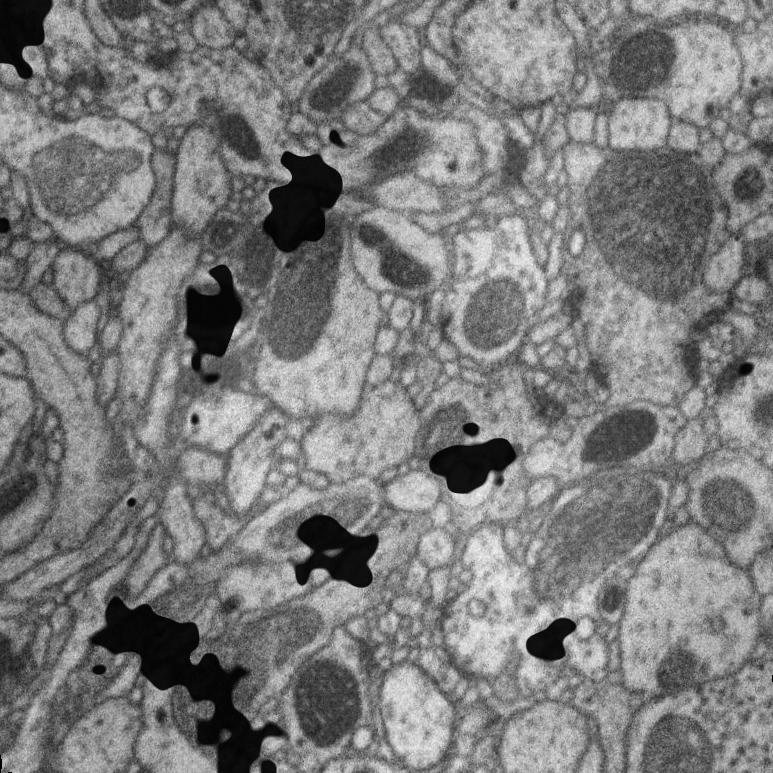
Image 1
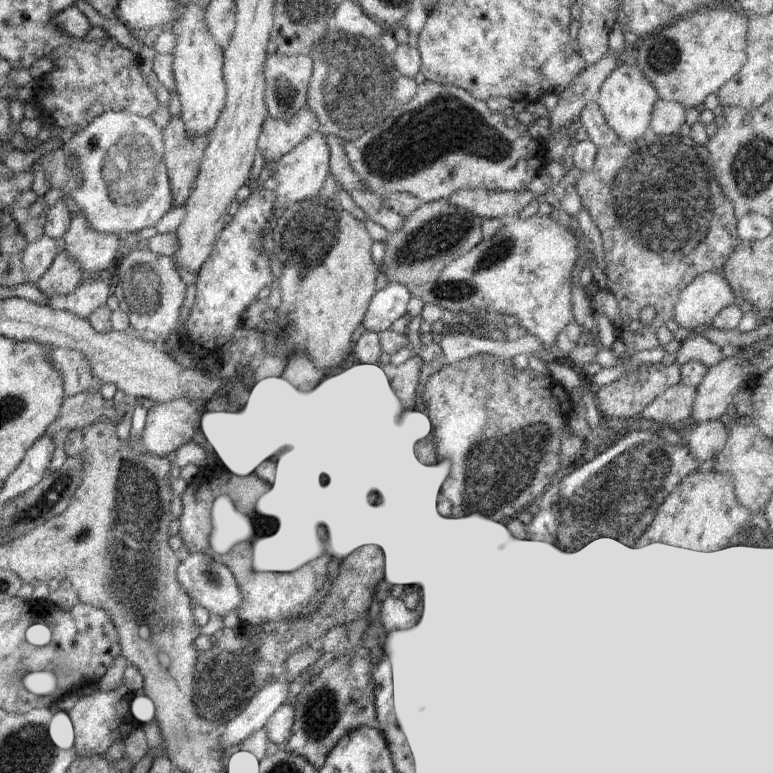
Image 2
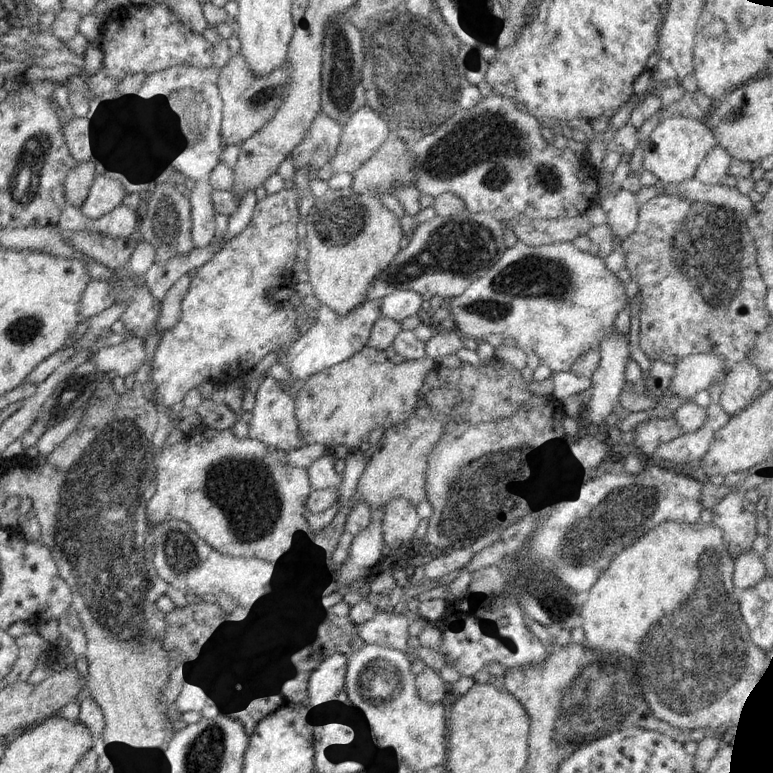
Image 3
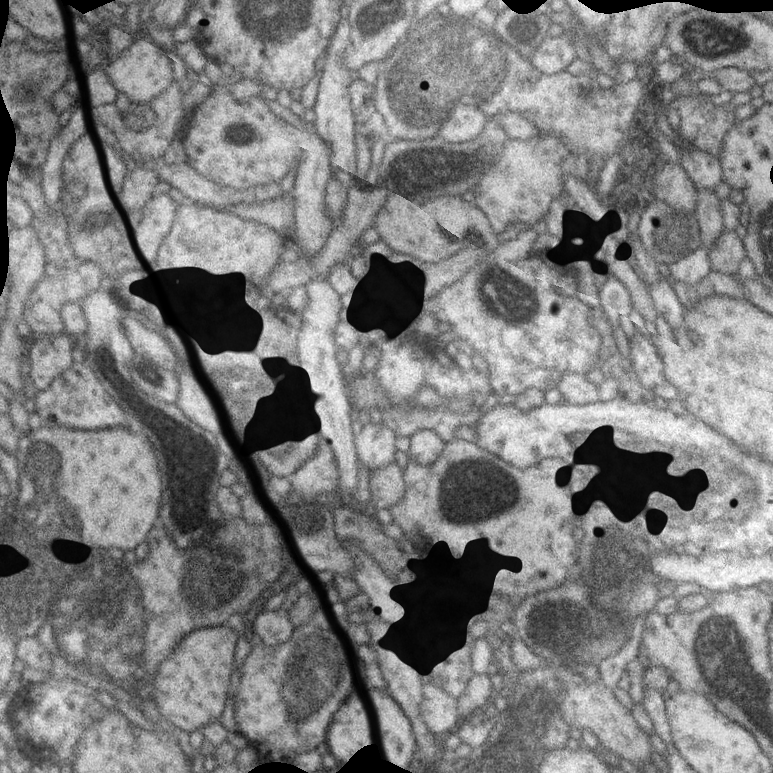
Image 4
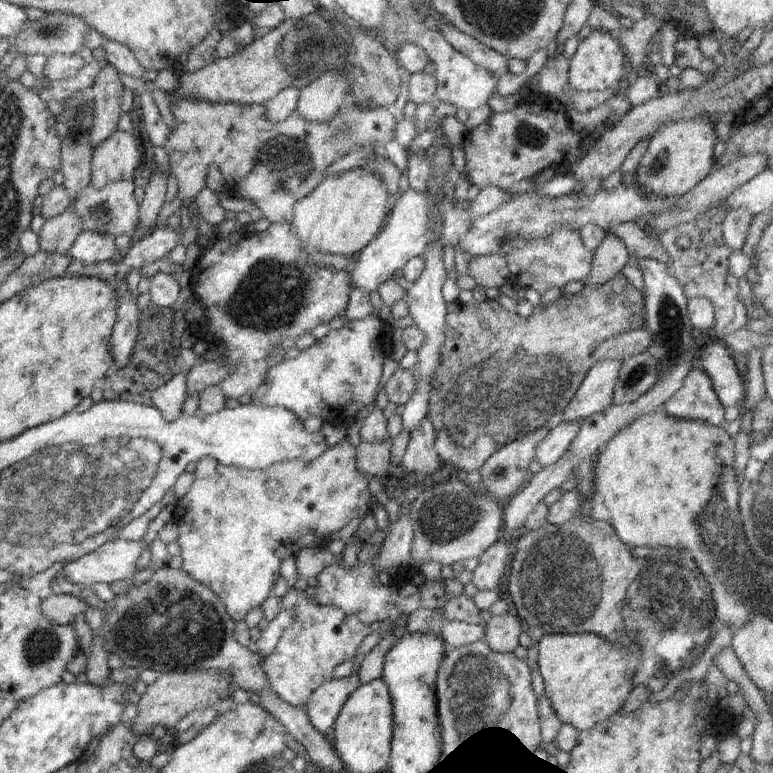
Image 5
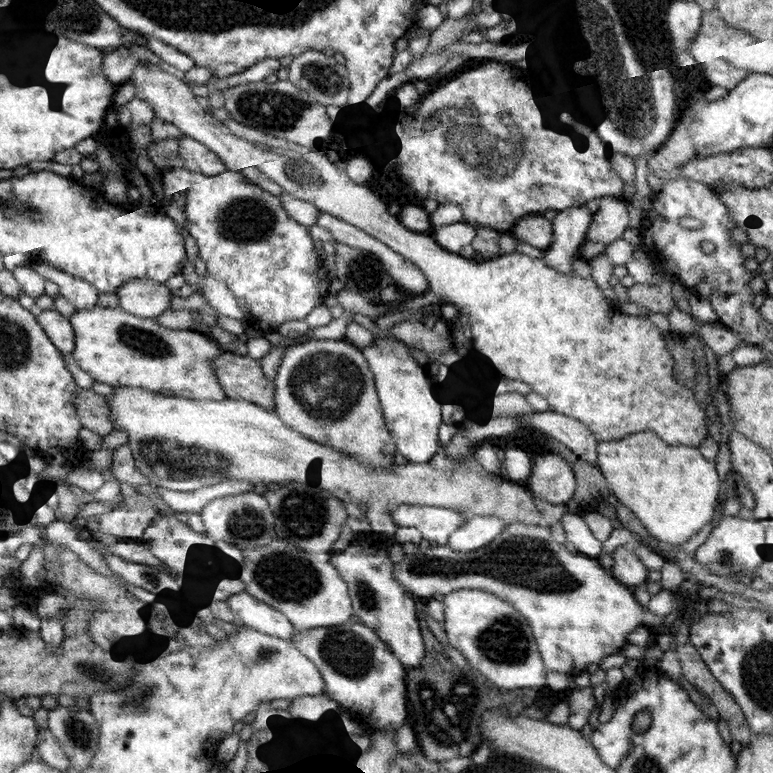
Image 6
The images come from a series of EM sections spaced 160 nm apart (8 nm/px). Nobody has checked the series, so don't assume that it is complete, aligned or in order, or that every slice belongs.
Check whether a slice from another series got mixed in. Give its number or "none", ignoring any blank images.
6

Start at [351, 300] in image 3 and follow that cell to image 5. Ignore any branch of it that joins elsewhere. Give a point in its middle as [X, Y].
[346, 212]

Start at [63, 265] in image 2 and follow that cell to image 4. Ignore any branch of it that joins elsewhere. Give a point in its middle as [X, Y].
[708, 211]

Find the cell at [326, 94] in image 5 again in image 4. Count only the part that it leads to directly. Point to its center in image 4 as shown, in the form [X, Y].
[466, 122]

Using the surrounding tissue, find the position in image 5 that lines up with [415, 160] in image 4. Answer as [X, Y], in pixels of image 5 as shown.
[362, 150]

